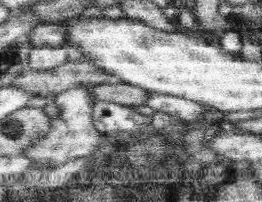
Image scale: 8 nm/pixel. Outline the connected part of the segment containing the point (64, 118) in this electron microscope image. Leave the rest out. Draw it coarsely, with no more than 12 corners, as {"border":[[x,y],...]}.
{"border":[[85,84],[57,94],[60,115],[25,155],[57,165],[94,153]]}

